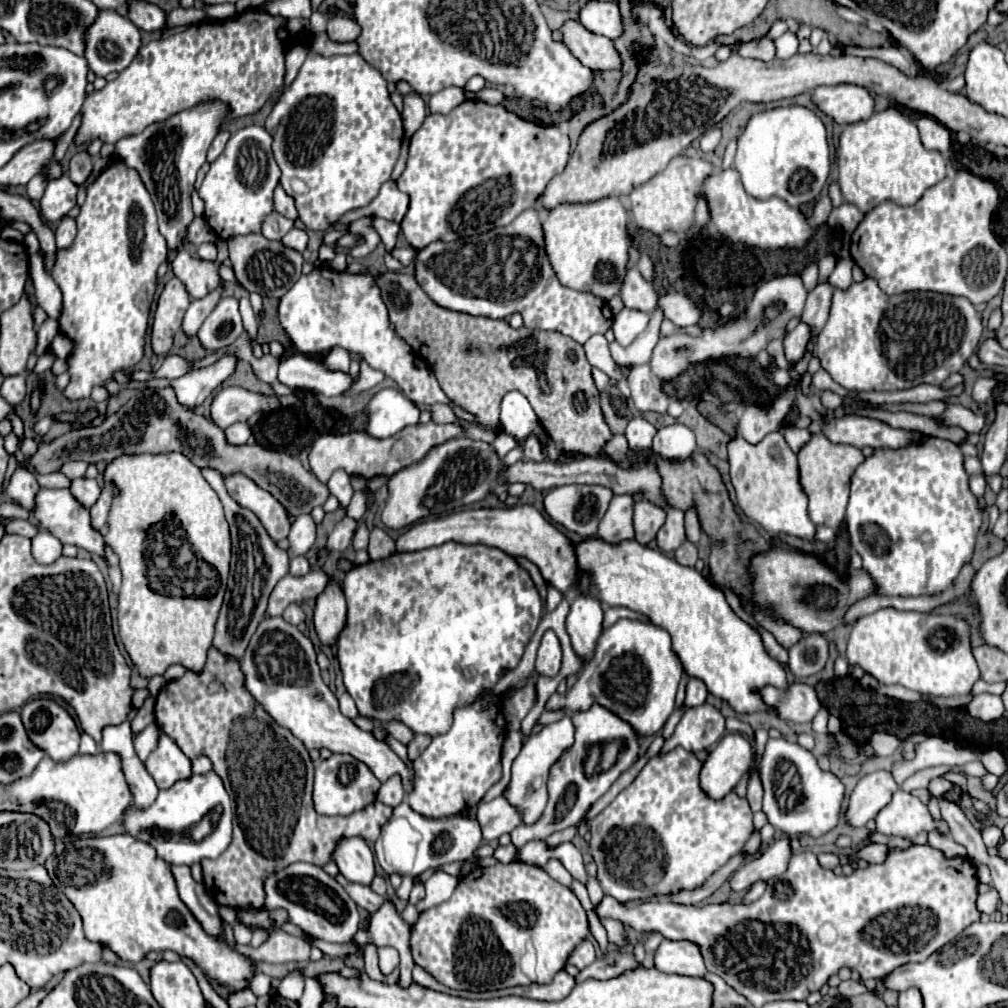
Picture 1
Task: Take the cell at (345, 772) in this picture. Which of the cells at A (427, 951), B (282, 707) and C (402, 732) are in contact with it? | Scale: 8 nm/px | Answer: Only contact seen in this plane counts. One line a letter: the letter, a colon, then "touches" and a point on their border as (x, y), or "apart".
A: apart
B: touches (360, 761)
C: apart

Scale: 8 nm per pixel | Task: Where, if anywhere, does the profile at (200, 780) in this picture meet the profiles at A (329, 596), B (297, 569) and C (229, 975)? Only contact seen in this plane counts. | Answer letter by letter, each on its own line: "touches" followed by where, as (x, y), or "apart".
A: apart
B: apart
C: touches (150, 844)

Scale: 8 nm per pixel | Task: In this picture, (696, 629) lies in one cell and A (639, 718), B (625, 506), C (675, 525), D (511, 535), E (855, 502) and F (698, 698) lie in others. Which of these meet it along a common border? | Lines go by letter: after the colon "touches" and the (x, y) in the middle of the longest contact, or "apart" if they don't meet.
A: touches (670, 642)
B: touches (610, 541)
C: touches (664, 552)
D: touches (576, 557)
E: apart
F: touches (701, 681)

